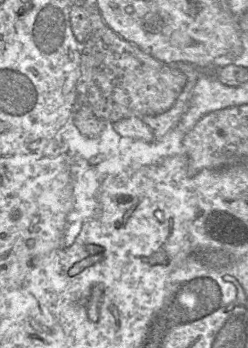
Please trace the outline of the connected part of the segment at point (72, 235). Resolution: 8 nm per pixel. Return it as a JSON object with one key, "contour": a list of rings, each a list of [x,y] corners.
{"contour":[[[70,116],[43,151],[43,155],[48,157],[64,155],[68,158],[70,164],[74,209],[70,211],[67,218],[64,230],[64,235],[66,234],[65,243],[72,244],[79,236],[83,223],[96,212],[99,190],[104,178],[157,164],[166,157],[182,154],[184,153],[184,138],[185,136],[182,133],[174,132],[150,143],[139,141],[121,136],[114,130],[109,121],[107,121],[98,137],[89,138],[80,133]]]}

